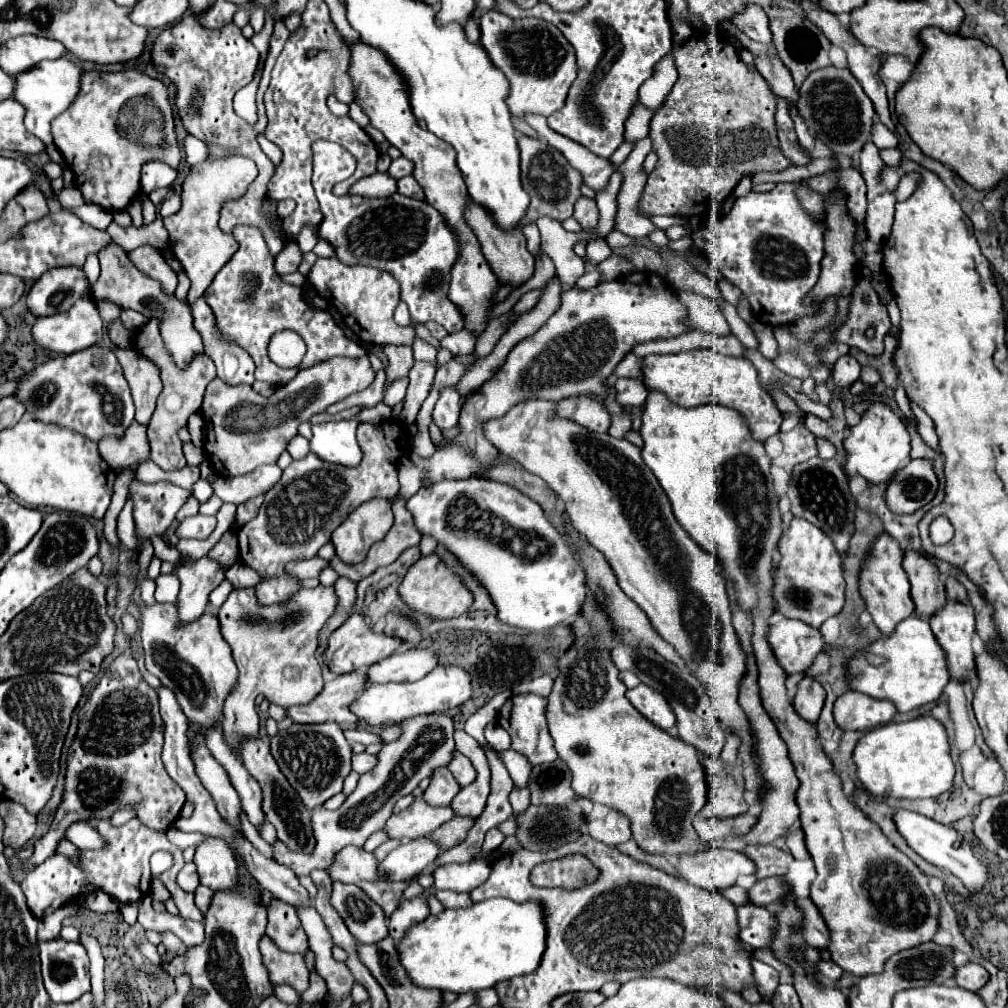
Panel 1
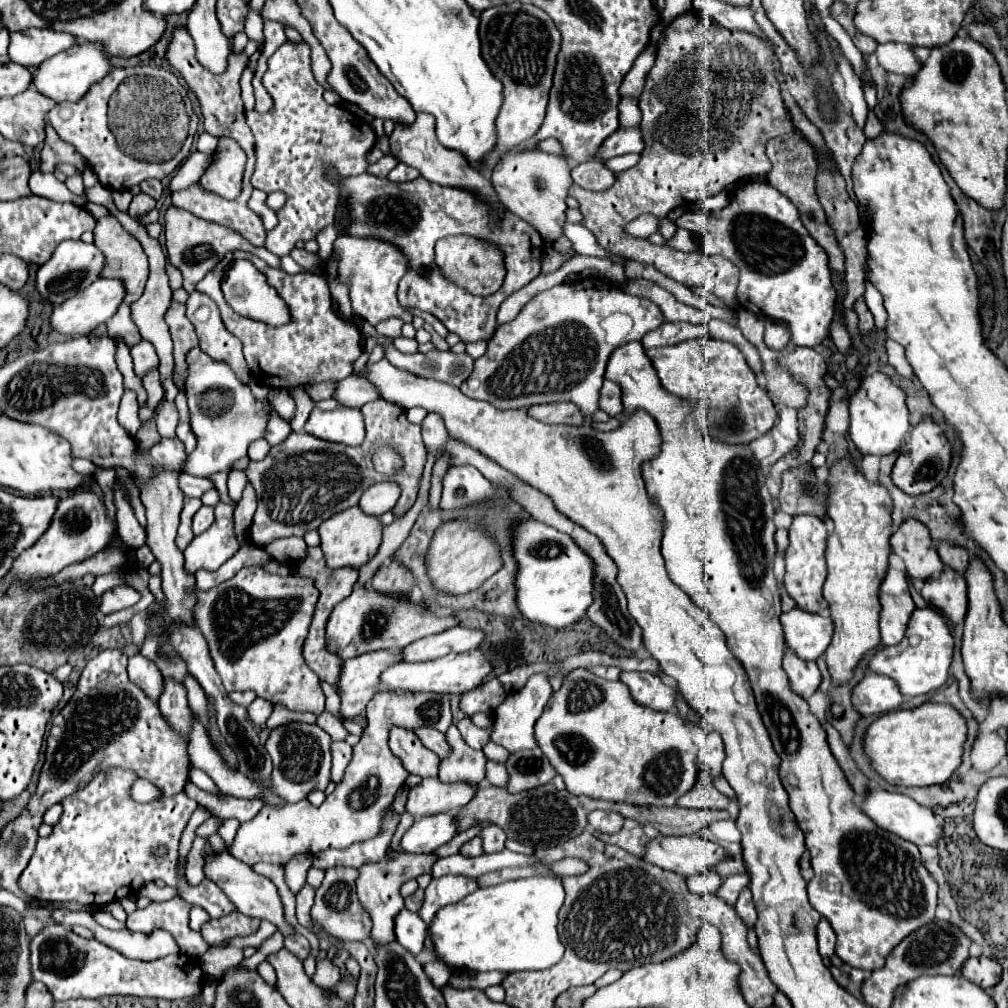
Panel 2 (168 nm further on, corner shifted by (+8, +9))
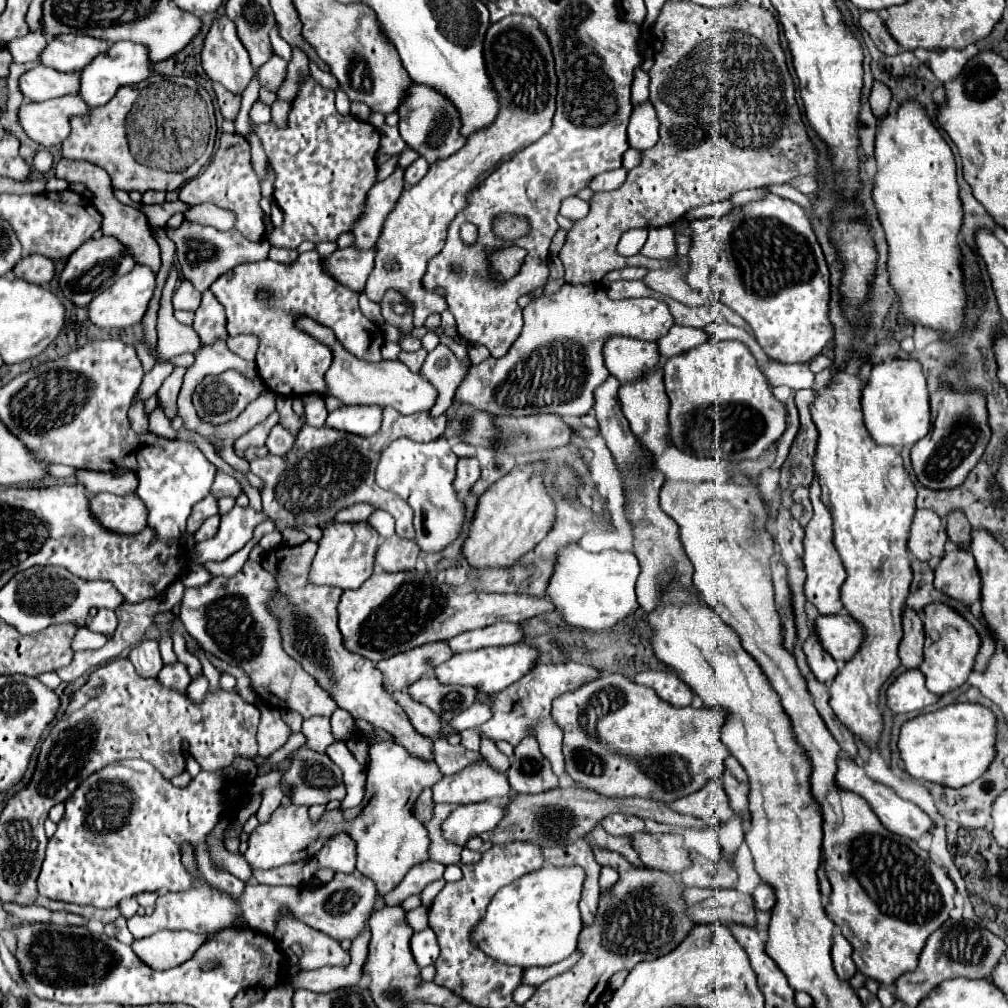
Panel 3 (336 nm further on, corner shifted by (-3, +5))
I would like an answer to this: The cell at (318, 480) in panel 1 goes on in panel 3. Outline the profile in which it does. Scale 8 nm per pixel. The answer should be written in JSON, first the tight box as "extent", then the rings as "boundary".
{"extent":[251,408,445,540],"boundary":[[[383,408],[383,426],[371,438],[359,438],[355,434],[343,434],[327,426],[313,428],[303,426],[297,434],[293,448],[285,456],[265,456],[251,460],[251,472],[263,480],[261,498],[263,514],[283,530],[299,530],[301,526],[325,528],[333,522],[335,514],[357,502],[369,502],[389,512],[395,518],[397,536],[415,540],[415,528],[411,526],[413,510],[407,500],[399,498],[395,492],[387,492],[375,482],[375,468],[379,464],[381,450],[405,436],[415,442],[431,442],[445,432],[445,414],[439,418],[429,418],[429,412],[417,412],[403,416],[395,408]]]}

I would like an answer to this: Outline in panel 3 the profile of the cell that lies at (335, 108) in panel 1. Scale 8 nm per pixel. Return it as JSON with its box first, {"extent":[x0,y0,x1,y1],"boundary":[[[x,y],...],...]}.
{"extent":[335,89,350,116],"boundary":[[[340,89],[336,91],[335,105],[340,114],[344,116],[350,114],[350,100],[345,92]]]}

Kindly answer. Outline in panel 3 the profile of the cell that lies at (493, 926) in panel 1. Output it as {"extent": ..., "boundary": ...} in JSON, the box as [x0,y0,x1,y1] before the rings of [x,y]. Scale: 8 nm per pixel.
{"extent":[471,864,585,966],"boundary":[[[545,864],[541,870],[501,888],[489,902],[485,916],[471,930],[471,942],[489,958],[509,966],[551,966],[575,952],[581,932],[579,898],[585,872],[577,866],[555,868]]]}

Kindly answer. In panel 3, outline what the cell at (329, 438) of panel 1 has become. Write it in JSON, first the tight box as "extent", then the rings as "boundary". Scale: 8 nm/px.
{"extent":[325,406,381,438],"boundary":[[[343,406],[327,416],[325,426],[369,438],[377,434],[381,426],[379,406]]]}

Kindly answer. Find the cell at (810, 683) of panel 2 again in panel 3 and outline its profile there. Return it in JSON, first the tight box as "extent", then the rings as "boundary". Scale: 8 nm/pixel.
{"extent":[803,634,837,684],"boundary":[[[811,634],[811,636],[805,640],[803,652],[805,652],[807,664],[809,664],[811,672],[813,672],[813,676],[815,676],[819,682],[827,684],[827,682],[831,682],[831,680],[835,678],[835,674],[837,674],[837,664],[835,664],[835,660],[823,650],[823,646],[819,646],[819,640],[815,638],[815,634]]]}

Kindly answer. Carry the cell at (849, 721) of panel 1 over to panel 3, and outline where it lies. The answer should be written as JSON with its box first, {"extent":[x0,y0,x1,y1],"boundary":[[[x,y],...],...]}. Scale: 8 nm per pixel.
{"extent":[887,670,937,714],"boundary":[[[905,670],[887,688],[887,706],[893,714],[907,714],[923,710],[937,702],[937,696],[925,688],[925,678],[919,670]]]}

